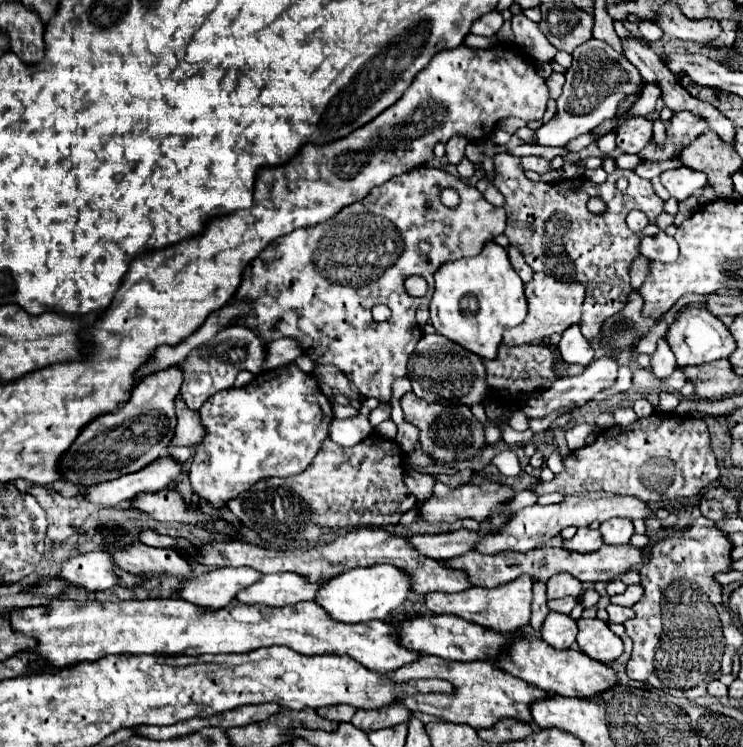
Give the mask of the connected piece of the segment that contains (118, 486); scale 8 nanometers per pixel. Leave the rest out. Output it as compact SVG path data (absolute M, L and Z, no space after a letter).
M162 457L150 463L150 467L144 467L142 471L86 487L86 497L92 503L112 507L124 499L132 499L146 491L162 491L170 487L172 481L180 481L180 477L182 477L182 463L178 463L172 457Z

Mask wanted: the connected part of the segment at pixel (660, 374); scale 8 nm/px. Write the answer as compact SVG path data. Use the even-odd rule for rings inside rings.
M660 339L658 341L658 349L652 355L652 373L658 379L666 379L666 377L670 377L674 373L674 369L676 369L674 353L670 351L668 343L664 339Z

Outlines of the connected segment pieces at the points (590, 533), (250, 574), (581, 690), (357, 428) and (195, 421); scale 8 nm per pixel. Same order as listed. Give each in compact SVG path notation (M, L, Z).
M582 527L582 529L576 531L576 535L572 539L564 541L564 547L568 551L580 551L580 553L584 553L584 551L596 551L596 549L600 549L602 543L604 541L602 541L602 535L600 535L598 529Z
M218 567L188 579L186 585L178 589L178 595L198 607L220 609L226 607L238 591L254 585L258 579L262 579L262 573L250 567Z
M516 631L516 635L512 635L510 643L500 651L500 655L492 659L492 663L546 693L558 693L566 697L594 697L600 691L618 685L618 679L608 665L590 659L578 649L554 649L544 639L528 637L522 631Z
M364 399L358 409L358 415L350 419L334 419L334 423L330 423L330 439L342 447L358 445L374 431L368 421L368 415L376 407L378 407L376 399Z
M178 395L176 401L174 401L178 425L176 425L174 439L170 441L170 447L182 447L182 445L196 447L196 445L202 441L202 435L206 435L206 433L202 431L202 421L198 419L198 411L190 411L190 409L182 403L180 397L182 397L182 395Z

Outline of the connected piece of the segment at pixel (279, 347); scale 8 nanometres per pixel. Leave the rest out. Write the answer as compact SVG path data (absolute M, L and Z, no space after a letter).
M278 339L276 345L268 343L268 355L266 355L266 369L276 369L292 363L296 357L300 357L302 351L298 351L298 343L294 339Z

